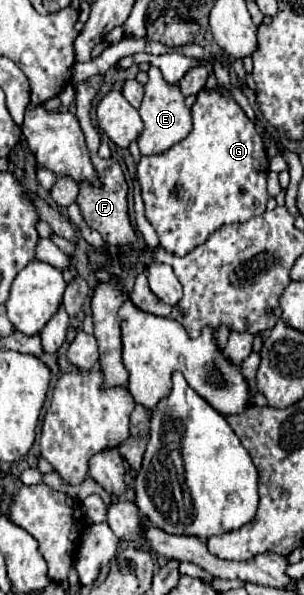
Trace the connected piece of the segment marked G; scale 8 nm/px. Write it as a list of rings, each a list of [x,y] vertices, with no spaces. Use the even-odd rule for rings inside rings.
[[[218,87],[216,91],[200,91],[192,107],[192,133],[170,147],[162,155],[142,157],[138,163],[138,181],[142,187],[142,199],[146,205],[146,219],[154,227],[160,239],[160,247],[172,255],[184,257],[194,247],[202,245],[210,233],[222,225],[236,221],[248,221],[266,211],[266,175],[268,175],[268,155],[262,137],[256,133],[252,121],[232,99],[232,95]]]

